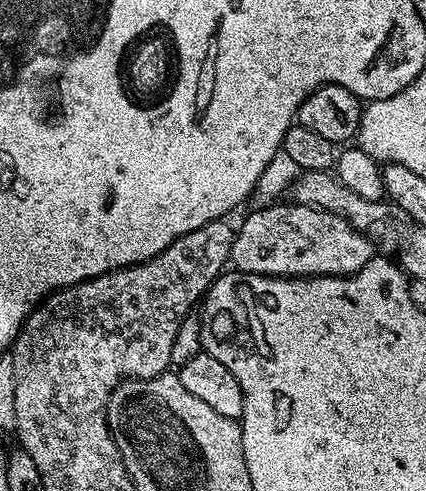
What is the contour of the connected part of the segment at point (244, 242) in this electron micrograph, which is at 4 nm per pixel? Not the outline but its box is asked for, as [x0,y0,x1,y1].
[230,203,376,277]

